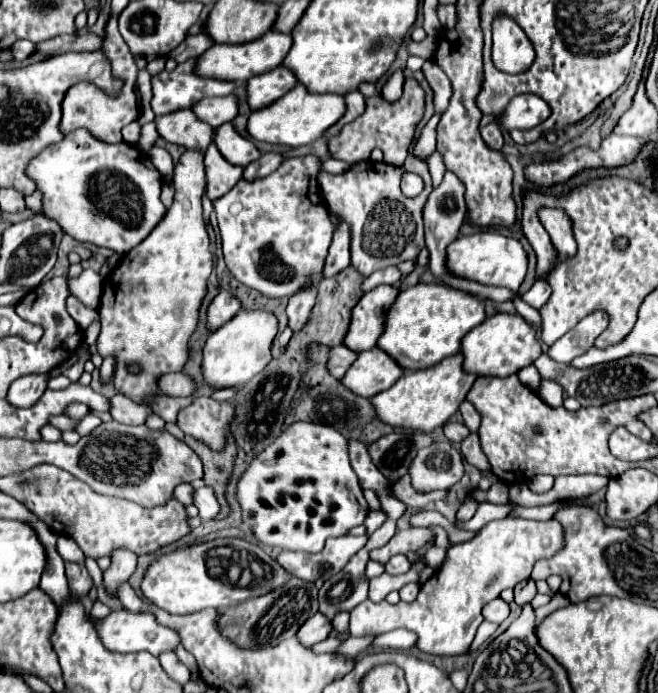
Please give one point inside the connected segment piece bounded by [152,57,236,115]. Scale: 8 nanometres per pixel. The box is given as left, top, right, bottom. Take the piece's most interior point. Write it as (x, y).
(179, 89)

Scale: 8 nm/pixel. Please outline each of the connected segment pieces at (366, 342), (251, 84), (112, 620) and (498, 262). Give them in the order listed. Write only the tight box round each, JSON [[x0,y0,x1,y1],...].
[[344,285,400,353],[248,65,298,111],[94,609,180,657],[448,231,528,291]]

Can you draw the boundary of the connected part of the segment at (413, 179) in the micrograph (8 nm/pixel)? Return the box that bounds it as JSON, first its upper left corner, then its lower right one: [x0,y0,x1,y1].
[402,173,422,197]

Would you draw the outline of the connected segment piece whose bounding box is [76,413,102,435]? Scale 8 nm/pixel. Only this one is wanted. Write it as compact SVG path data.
M88 413L78 425L76 425L76 431L80 433L80 435L88 435L92 429L96 429L98 425L100 425L102 421L100 421L100 417L96 417L96 415L92 415L92 413Z

